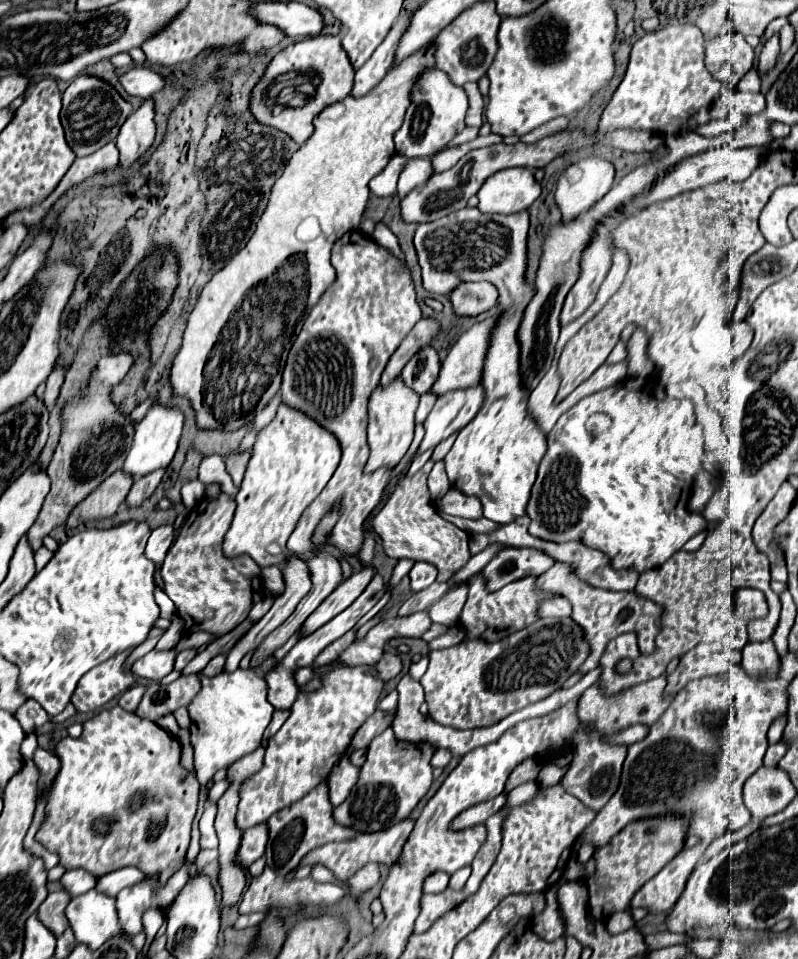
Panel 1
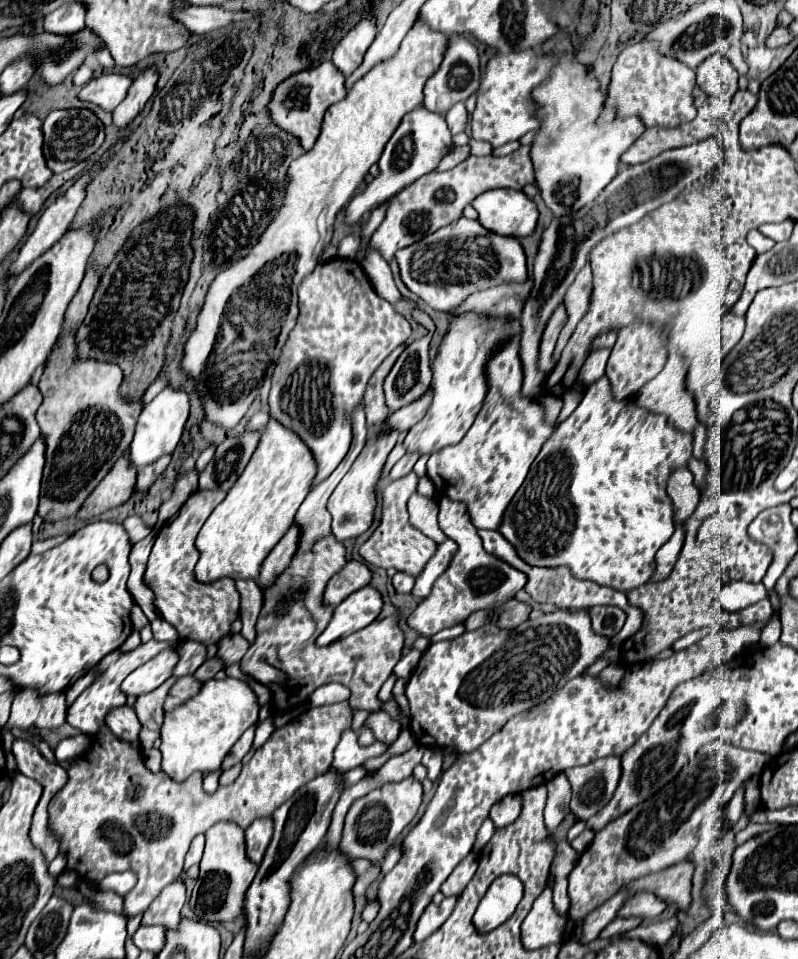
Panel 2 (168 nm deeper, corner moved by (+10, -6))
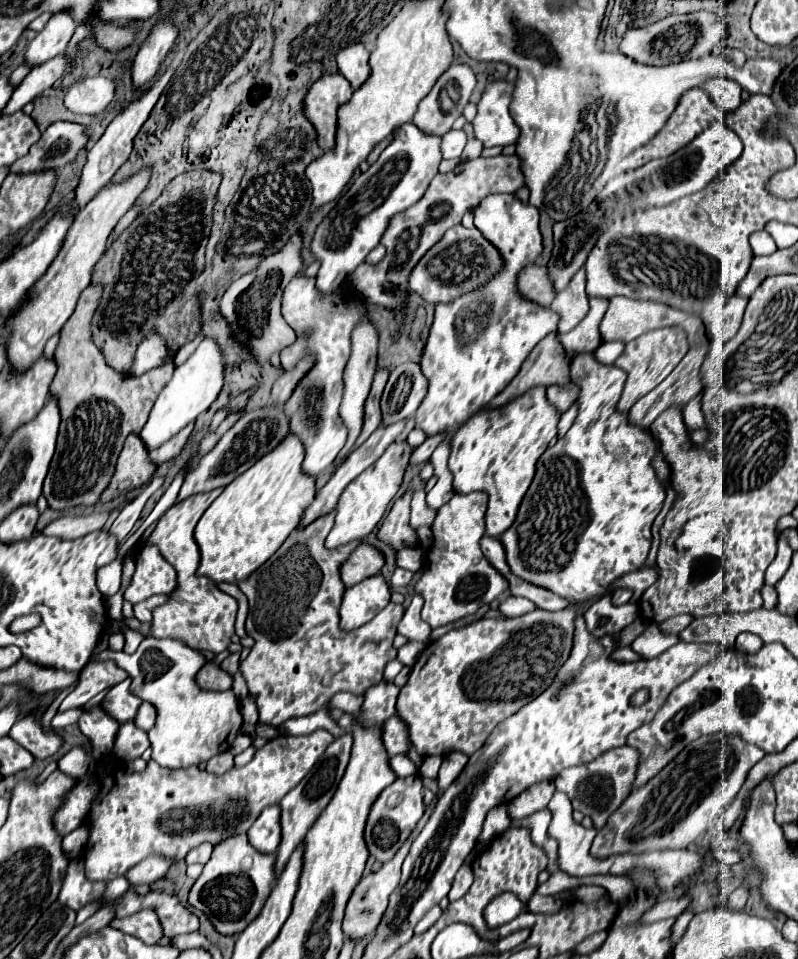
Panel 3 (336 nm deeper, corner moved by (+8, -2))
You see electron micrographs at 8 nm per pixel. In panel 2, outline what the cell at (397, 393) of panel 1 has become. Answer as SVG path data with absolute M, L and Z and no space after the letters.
M398 434L370 436L362 454L356 458L354 466L348 470L348 474L342 478L342 482L332 492L332 496L326 504L326 510L332 516L332 534L338 542L344 542L348 538L358 538L360 534L364 534L370 528L370 524L374 520L374 510L378 504L378 498L376 498L378 480L380 480L382 468L386 464L386 458L396 442L398 442Z

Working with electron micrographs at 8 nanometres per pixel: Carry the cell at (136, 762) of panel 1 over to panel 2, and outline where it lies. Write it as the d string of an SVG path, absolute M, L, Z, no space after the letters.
M332 704L332 706L322 706L322 708L310 708L304 716L300 716L300 718L292 720L290 724L278 728L278 730L270 736L270 740L268 740L264 746L260 746L260 748L256 750L256 754L252 756L252 760L250 760L248 764L244 764L240 776L238 776L232 784L220 786L214 794L206 794L206 792L204 792L204 788L202 788L202 774L200 774L200 772L192 774L192 776L190 776L188 780L184 780L184 782L174 782L174 780L168 778L164 772L152 774L152 772L144 766L144 758L142 758L140 750L132 748L132 746L126 744L126 742L118 742L118 738L114 738L114 734L110 734L110 732L106 730L106 726L104 726L104 728L102 728L102 734L98 734L98 738L94 738L94 746L88 750L88 754L84 754L82 758L70 760L70 762L72 762L72 768L68 770L70 782L62 788L62 794L56 794L56 796L52 798L52 802L50 802L50 826L54 826L54 830L58 830L58 836L62 838L62 852L68 852L68 866L66 866L66 868L70 868L70 870L74 868L84 880L90 878L94 884L98 884L98 882L100 882L106 874L110 874L110 872L134 870L134 872L138 874L138 884L134 886L134 890L132 890L128 896L124 896L124 916L134 916L134 914L138 914L138 912L144 912L144 910L150 906L150 902L162 892L162 888L166 888L168 884L172 884L172 882L178 880L178 876L182 874L182 868L184 868L184 856L186 856L186 852L188 852L188 846L190 846L190 842L192 842L198 834L204 834L210 826L214 826L216 822L222 822L222 820L234 822L234 824L238 824L240 828L248 828L256 818L272 816L272 812L274 812L280 804L284 804L300 786L304 786L306 782L310 782L310 778L314 778L314 776L318 776L318 774L322 774L324 770L330 768L330 764L332 764L332 752L334 752L334 748L336 748L336 744L338 744L338 734L342 734L342 730L346 730L346 726L350 726L350 724L352 724L352 712L348 712L348 708L344 708L342 704Z

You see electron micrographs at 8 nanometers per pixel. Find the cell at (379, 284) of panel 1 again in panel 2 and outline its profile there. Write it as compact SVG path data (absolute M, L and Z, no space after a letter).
M340 258L316 266L314 272L302 280L302 284L298 286L298 310L298 324L286 340L282 356L274 368L268 406L270 416L288 430L296 432L310 448L318 468L314 484L318 484L332 474L332 470L340 464L340 460L346 456L346 450L350 448L350 410L354 410L354 406L362 402L370 376L394 348L406 342L412 328L408 320L396 314L390 302L382 300L374 292L360 264Z

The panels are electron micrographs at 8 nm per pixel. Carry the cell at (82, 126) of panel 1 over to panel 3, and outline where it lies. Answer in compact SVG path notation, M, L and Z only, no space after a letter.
M52 122L40 136L40 140L30 148L28 156L16 160L10 166L12 174L32 174L40 170L60 170L74 162L76 154L86 148L90 136L86 126L76 122Z

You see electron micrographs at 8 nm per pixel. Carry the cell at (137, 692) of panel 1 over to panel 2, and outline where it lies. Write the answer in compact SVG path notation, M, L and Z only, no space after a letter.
M120 706L118 710L112 710L106 716L106 726L118 740L140 746L140 722L132 706Z

